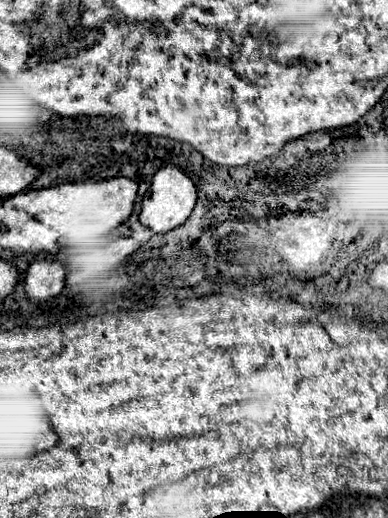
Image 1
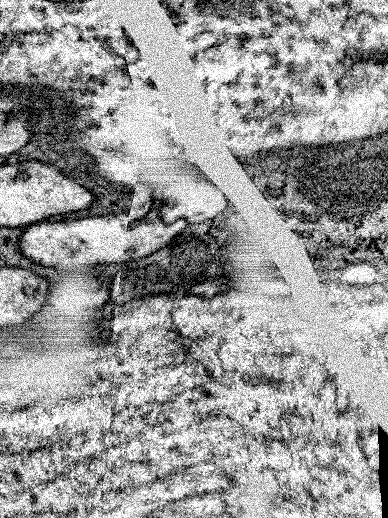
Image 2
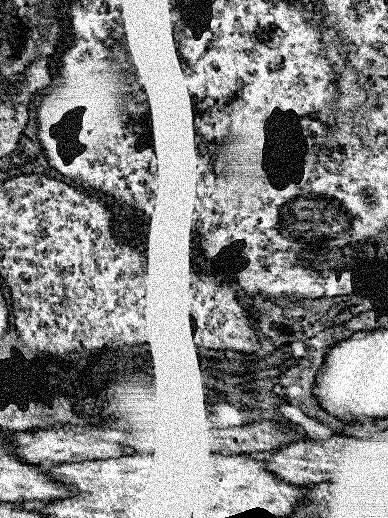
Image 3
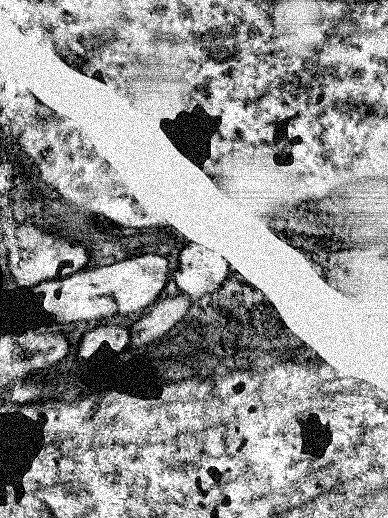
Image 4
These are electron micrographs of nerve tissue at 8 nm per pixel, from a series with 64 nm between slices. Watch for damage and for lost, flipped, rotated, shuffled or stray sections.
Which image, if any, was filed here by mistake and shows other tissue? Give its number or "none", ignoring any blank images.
3

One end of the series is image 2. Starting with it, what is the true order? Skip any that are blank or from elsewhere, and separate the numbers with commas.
2, 4, 1

